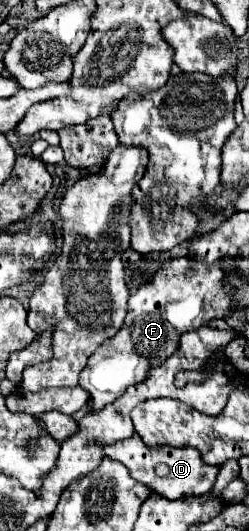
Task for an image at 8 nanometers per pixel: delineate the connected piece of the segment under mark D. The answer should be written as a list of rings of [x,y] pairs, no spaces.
[[[133,435],[133,439],[117,441],[105,447],[105,455],[121,461],[127,469],[129,475],[151,487],[157,495],[165,499],[179,499],[185,495],[207,495],[213,489],[213,483],[217,479],[219,467],[211,467],[201,459],[201,453],[195,447],[147,447],[141,443],[139,435]]]

